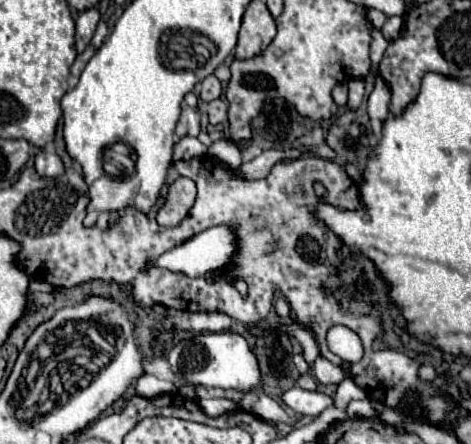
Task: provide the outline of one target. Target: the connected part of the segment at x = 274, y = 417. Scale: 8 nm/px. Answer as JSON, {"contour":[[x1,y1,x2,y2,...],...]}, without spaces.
{"contour":[[248,392,244,394,244,402,240,404,244,410,254,410,260,418,268,420,268,422,282,422,288,426,296,426,298,416,292,412,286,412,276,400,272,400,270,396,266,396,264,392]]}

